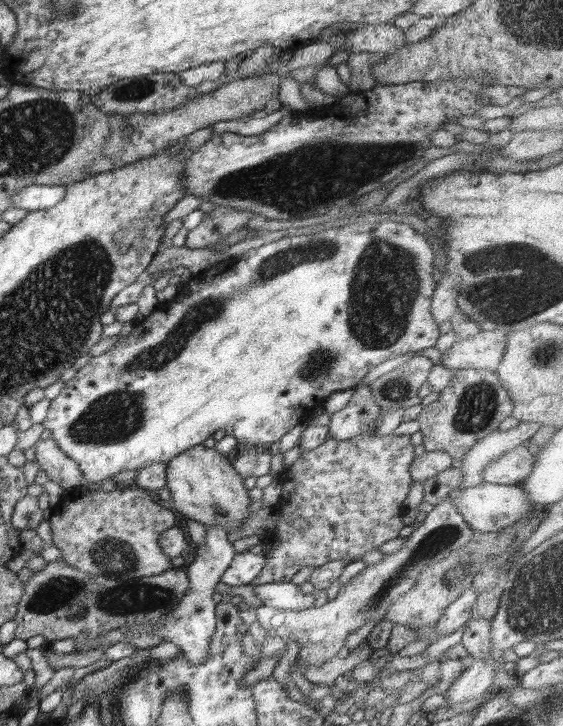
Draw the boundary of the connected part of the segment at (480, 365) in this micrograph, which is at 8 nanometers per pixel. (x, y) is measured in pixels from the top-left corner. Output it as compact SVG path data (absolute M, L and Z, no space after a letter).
M480 331L466 339L457 341L441 354L441 365L449 369L490 369L498 370L506 350L504 331Z

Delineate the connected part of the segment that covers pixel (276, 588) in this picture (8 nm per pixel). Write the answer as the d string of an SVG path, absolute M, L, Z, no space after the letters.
M292 582L254 585L254 593L264 606L282 611L301 611L315 602L314 595L303 594L301 588Z

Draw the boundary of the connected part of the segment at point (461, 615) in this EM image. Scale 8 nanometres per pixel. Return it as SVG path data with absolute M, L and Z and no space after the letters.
M470 587L444 609L442 616L434 626L439 636L456 632L468 624L472 619L472 607L478 595L477 589Z

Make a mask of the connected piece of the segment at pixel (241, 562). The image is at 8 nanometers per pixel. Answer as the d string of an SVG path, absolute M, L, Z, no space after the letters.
M250 551L237 553L227 572L222 576L221 582L232 587L250 585L262 572L266 559L265 555L250 553Z

